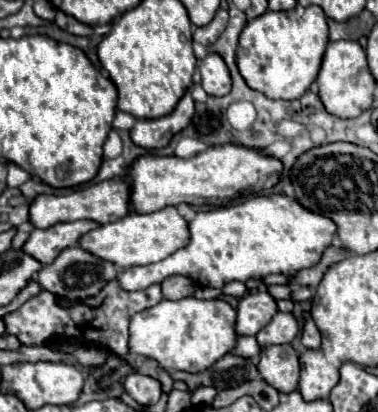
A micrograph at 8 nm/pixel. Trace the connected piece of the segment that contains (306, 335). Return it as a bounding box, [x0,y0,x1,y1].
[302,318,320,350]

